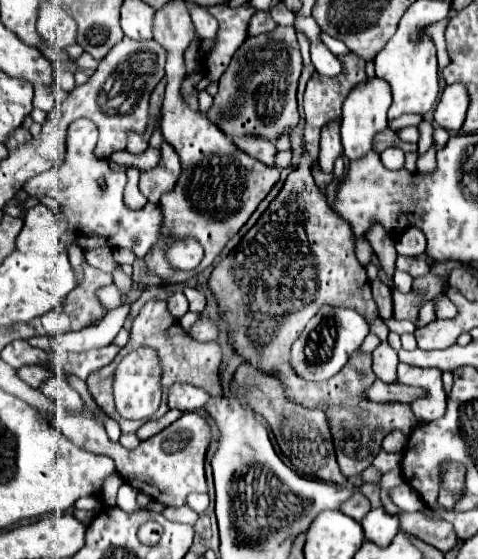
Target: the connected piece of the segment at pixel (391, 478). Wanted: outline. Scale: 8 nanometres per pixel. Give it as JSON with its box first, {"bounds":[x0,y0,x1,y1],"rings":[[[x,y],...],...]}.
{"bounds":[380,468,403,515],"rings":[[[400,468],[392,469],[381,477],[380,501],[382,501],[382,507],[384,507],[384,509],[386,509],[390,515],[402,515],[400,507],[396,507],[396,505],[392,503],[392,499],[389,497],[389,490],[393,486],[398,486],[403,482],[403,475]]]}

